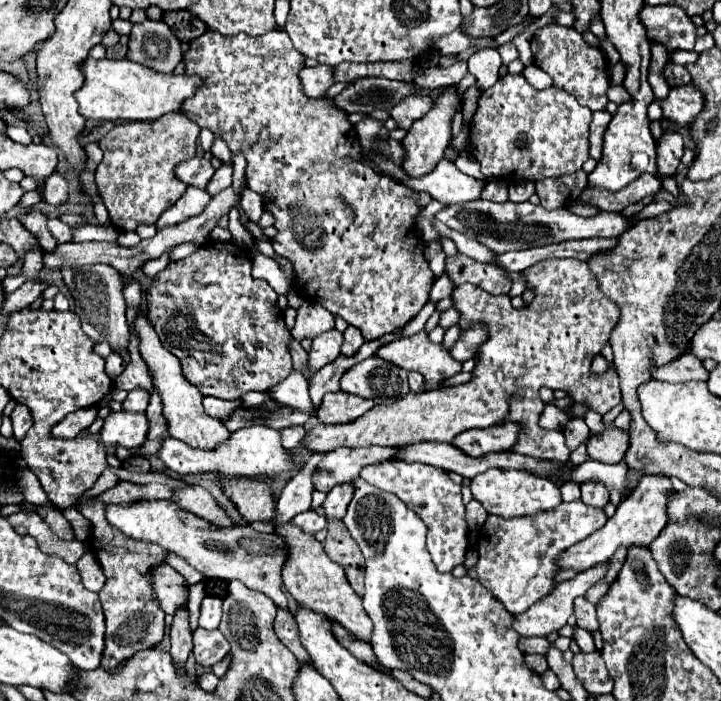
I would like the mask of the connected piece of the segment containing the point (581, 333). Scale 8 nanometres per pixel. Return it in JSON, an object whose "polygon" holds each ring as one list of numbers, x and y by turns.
{"polygon":[[553,258,553,260,541,260,527,270,523,270,525,276,525,288,535,292,535,298,531,306,515,310,511,306,509,296,491,296,485,290,479,290,477,286,459,286,453,290,455,308,461,312,459,326,467,324,487,324,489,328,489,340,479,348,477,352,477,366,473,370,473,380,463,386,449,386,433,392,415,394,409,392,407,398,393,402,391,406,375,404,367,414,363,414,359,420,349,424,335,424,335,426,323,426,315,424,309,434,303,438,305,448,313,454,325,454,335,448,347,446,347,448,367,448,367,446,403,446,403,444,415,444,423,440,435,440,435,442,451,442,457,434,471,430,471,428,487,428,491,424,503,422,507,416,507,402,509,394,515,390,523,390,525,386,531,386,533,390,539,388,551,388,551,390,563,390,567,392,573,402,585,404,597,414,605,414,611,408,615,408,621,402,619,377,615,370,608,369,602,375,591,372,591,360,597,356,603,346,609,340,611,330,619,322,619,306,607,298,597,278,589,272,585,262,579,262,577,258]]}

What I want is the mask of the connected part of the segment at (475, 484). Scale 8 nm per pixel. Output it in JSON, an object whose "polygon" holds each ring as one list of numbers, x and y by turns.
{"polygon":[[499,468,485,470,483,474,477,474,475,478,471,478,469,488,471,488,473,500,481,502,487,514,495,514,501,518,515,518,515,516,551,510,561,500,561,492,551,480,545,480,529,472,521,472,521,470,499,470]]}

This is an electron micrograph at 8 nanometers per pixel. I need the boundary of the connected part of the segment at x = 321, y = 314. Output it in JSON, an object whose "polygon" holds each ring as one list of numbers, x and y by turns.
{"polygon":[[303,302,297,310,297,320,291,330,295,340,303,338,315,338,323,334,323,330,335,328,335,318,331,312,327,312,323,306,315,302]]}

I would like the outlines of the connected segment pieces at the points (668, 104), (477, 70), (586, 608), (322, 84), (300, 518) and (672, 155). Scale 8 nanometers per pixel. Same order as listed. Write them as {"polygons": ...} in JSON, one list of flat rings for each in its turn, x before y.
{"polygons":[[[691,84,671,88,669,96,665,100,661,100,663,116,679,126,683,126,691,118,695,118,703,110,703,104,705,102,703,102,701,90,697,90]],[[479,50,469,58,469,72,477,76,477,86,481,90,491,88,499,80,499,68,501,68,501,56,497,50]],[[583,596,575,598,575,616,577,616,577,626,585,628,589,632,597,632,599,630,599,622,597,622,597,614,595,614,595,604,587,602]],[[317,64,315,68,301,68,303,72,299,72,301,78,301,86,303,86,303,94,309,98,321,98,325,94,327,88,333,86,333,68]],[[307,510,307,512,301,512,293,518,293,522,297,526,301,526,303,530,307,530,309,534,315,534,317,530,323,530,327,526,327,520,323,516,319,516,315,510]],[[677,130,663,132,663,136,655,142,657,152,657,174,659,176,673,176,681,156,683,156,683,138]]]}

